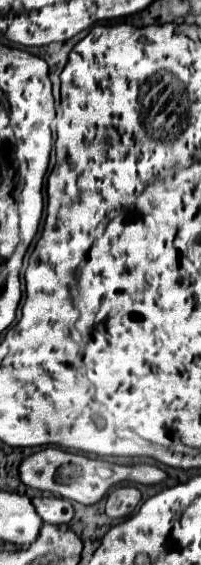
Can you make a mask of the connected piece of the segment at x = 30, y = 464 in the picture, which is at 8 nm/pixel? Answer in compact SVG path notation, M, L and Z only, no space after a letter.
M43 448L43 450L21 460L19 478L29 488L37 488L41 492L51 492L51 494L57 494L57 496L63 496L67 500L81 502L81 504L95 504L117 482L131 480L131 482L139 482L139 484L157 484L167 478L167 472L163 468L151 466L151 464L125 466L125 464L113 464L113 462L105 462L105 460L87 458L87 456L75 454L75 452L65 452L61 448Z

